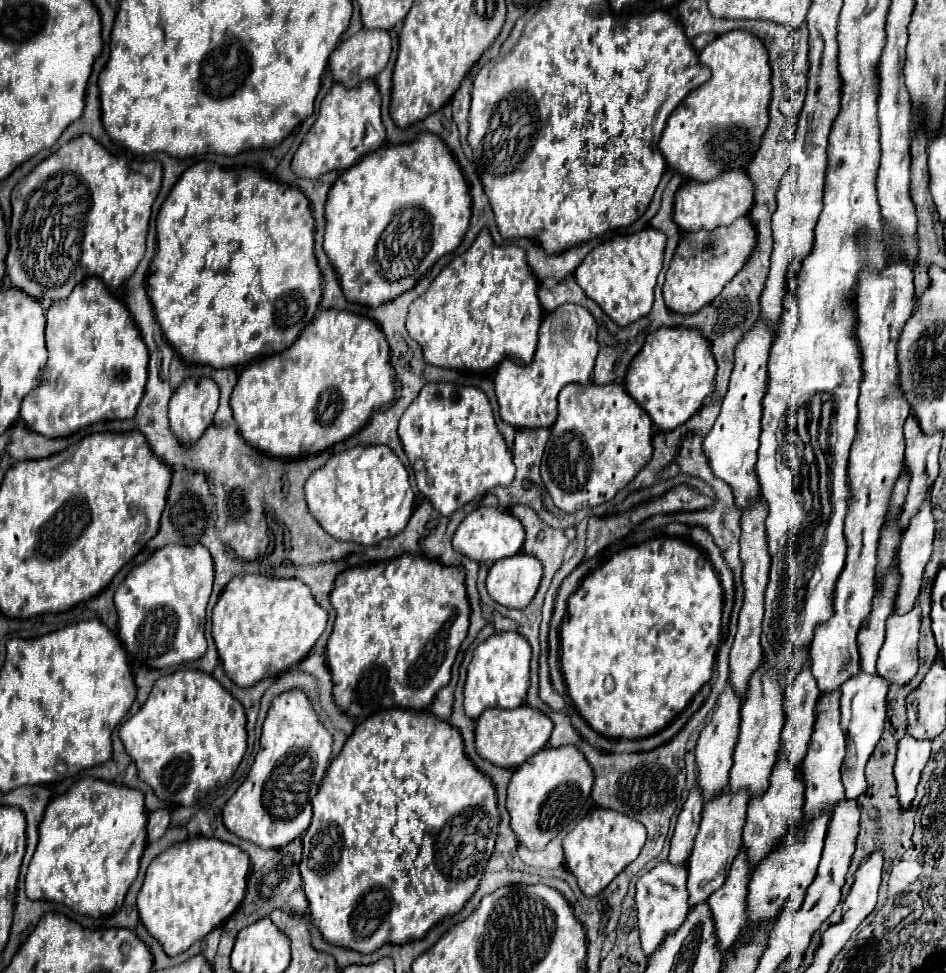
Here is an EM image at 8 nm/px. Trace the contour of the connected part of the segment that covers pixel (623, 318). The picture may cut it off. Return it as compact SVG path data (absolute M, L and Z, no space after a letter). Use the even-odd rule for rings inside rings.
M646 227L632 235L614 237L606 243L600 243L592 253L586 255L586 259L574 271L574 279L614 323L628 325L648 315L652 309L654 285L664 261L664 247L666 235L654 227Z

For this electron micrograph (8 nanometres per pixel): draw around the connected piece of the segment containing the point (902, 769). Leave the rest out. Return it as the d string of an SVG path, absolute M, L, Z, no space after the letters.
M906 735L898 743L898 757L894 765L894 777L898 783L898 801L904 809L910 809L916 797L916 785L920 781L920 773L930 757L930 741L916 741Z

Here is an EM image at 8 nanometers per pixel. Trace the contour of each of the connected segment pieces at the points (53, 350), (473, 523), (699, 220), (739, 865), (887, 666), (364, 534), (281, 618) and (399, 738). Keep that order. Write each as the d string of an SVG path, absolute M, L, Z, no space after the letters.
M86 277L84 283L78 283L72 289L68 299L50 305L46 311L46 347L48 363L42 385L24 397L20 407L20 417L30 431L48 437L68 437L98 421L132 419L132 415L136 415L148 377L148 347L136 331L128 307L124 307L124 303L118 301L98 277Z
M478 507L474 509L458 527L452 545L458 553L478 561L478 563L494 563L504 557L512 557L520 553L520 547L524 543L524 527L520 527L520 521L510 515L510 511L500 511L494 507Z
M744 169L724 171L716 179L708 183L686 181L680 191L676 191L674 203L674 221L682 231L698 231L698 229L714 229L720 225L730 225L734 219L748 215L754 203L754 187Z
M742 849L730 867L724 887L720 887L720 891L708 899L708 907L712 909L712 923L716 923L716 945L720 947L720 953L726 953L736 943L744 925L744 901L750 879L748 873L750 871Z
M920 609L906 615L890 615L886 623L886 639L878 655L876 671L890 685L906 687L918 673L918 627Z
M358 445L332 455L326 465L314 471L306 481L306 501L310 513L320 521L326 533L330 533L338 541L352 541L360 545L376 545L386 537L398 535L408 525L414 509L414 493L410 489L408 471L404 469L396 453L384 445Z
M236 575L222 591L214 615L212 615L212 637L222 659L226 675L238 687L252 687L266 677L276 677L278 673L300 663L314 647L322 631L326 629L328 613L314 601L310 587L300 579L276 579L264 575Z
M400 707L378 711L354 729L354 733L346 739L340 755L330 763L326 777L320 783L320 791L312 799L312 809L314 817L304 835L304 855L300 863L304 891L310 903L310 917L324 935L324 939L328 939L328 943L348 947L360 953L372 953L384 943L406 943L412 939L422 939L432 925L440 923L444 917L458 913L472 897L484 875L500 823L494 783L488 779L488 775L476 769L468 755L464 755L464 741L460 731L456 731L456 727L452 727L448 721L438 719L430 711L412 711Z

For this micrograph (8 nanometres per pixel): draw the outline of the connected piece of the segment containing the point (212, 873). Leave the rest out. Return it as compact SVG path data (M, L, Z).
M194 837L172 845L160 853L146 869L144 885L138 893L138 913L150 935L162 943L168 955L186 951L192 943L206 937L214 927L222 925L242 903L246 893L246 881L250 875L250 857L236 845L214 837Z

